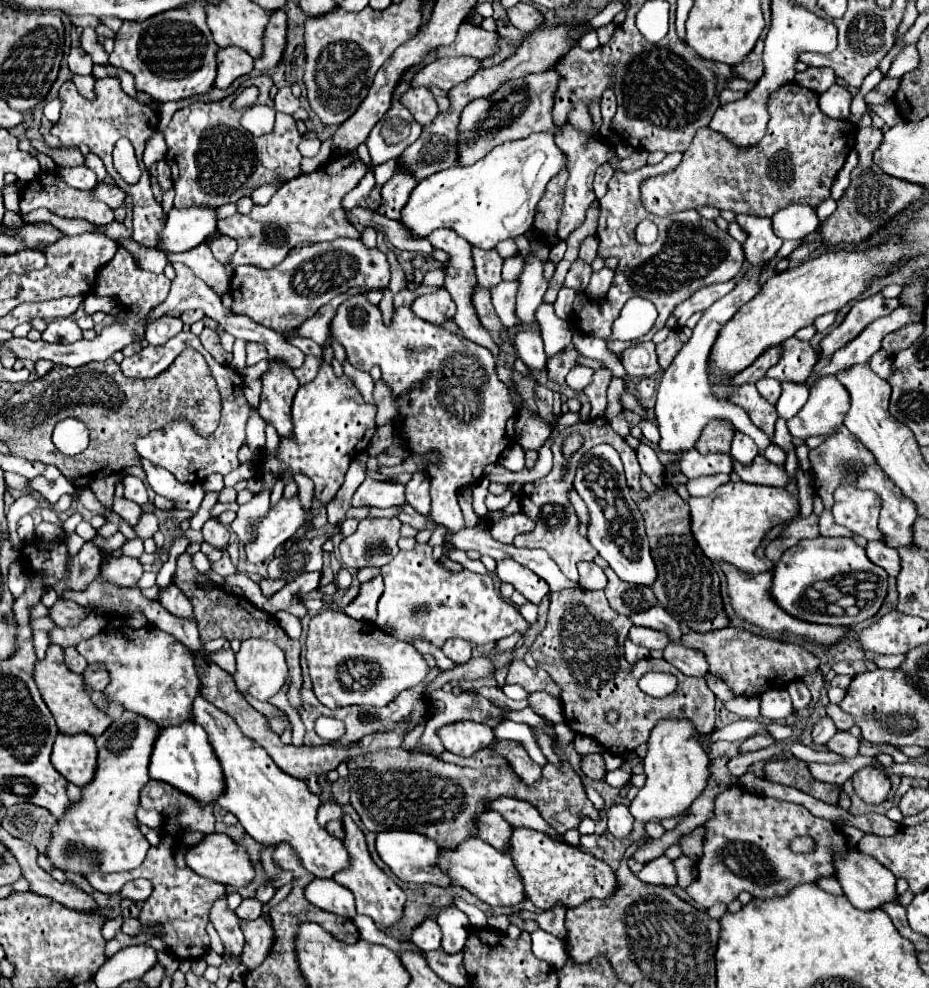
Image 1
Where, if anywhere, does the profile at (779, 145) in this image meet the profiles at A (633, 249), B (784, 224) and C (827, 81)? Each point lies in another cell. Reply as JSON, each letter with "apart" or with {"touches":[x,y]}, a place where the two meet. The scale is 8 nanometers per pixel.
{"A":{"touches":[654,176]},"B":{"touches":[794,203]},"C":{"touches":[805,87]}}

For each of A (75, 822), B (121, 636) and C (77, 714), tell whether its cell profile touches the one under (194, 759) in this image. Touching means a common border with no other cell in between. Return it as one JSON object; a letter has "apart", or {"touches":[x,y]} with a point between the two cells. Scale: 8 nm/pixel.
{"A":{"touches":[152,752]},"B":{"touches":[176,724]},"C":"apart"}

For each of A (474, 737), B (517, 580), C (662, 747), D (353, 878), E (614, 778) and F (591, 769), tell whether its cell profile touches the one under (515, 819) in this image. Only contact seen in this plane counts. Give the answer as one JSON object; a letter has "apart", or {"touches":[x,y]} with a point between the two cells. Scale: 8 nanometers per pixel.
{"A":"apart","B":"apart","C":"apart","D":"apart","E":"apart","F":"apart"}

